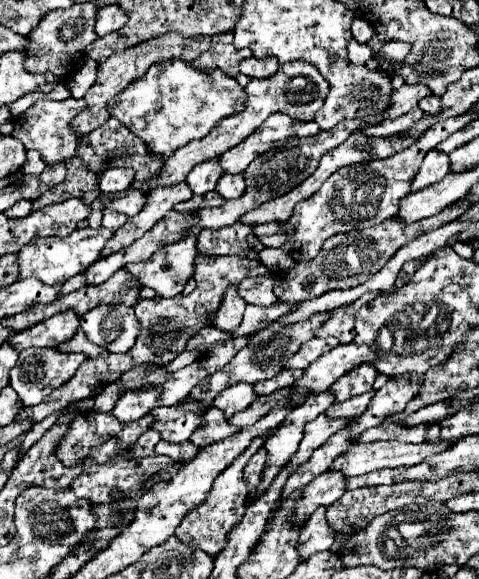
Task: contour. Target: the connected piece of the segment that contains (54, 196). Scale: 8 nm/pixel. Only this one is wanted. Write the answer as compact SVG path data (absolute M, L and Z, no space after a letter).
M75 156L71 158L67 164L71 164L71 174L55 188L51 188L49 192L45 192L41 198L33 200L33 208L43 208L47 204L53 204L53 202L63 202L67 198L73 198L73 196L83 196L85 192L93 192L97 190L99 186L99 178L95 172L83 168L83 162Z

